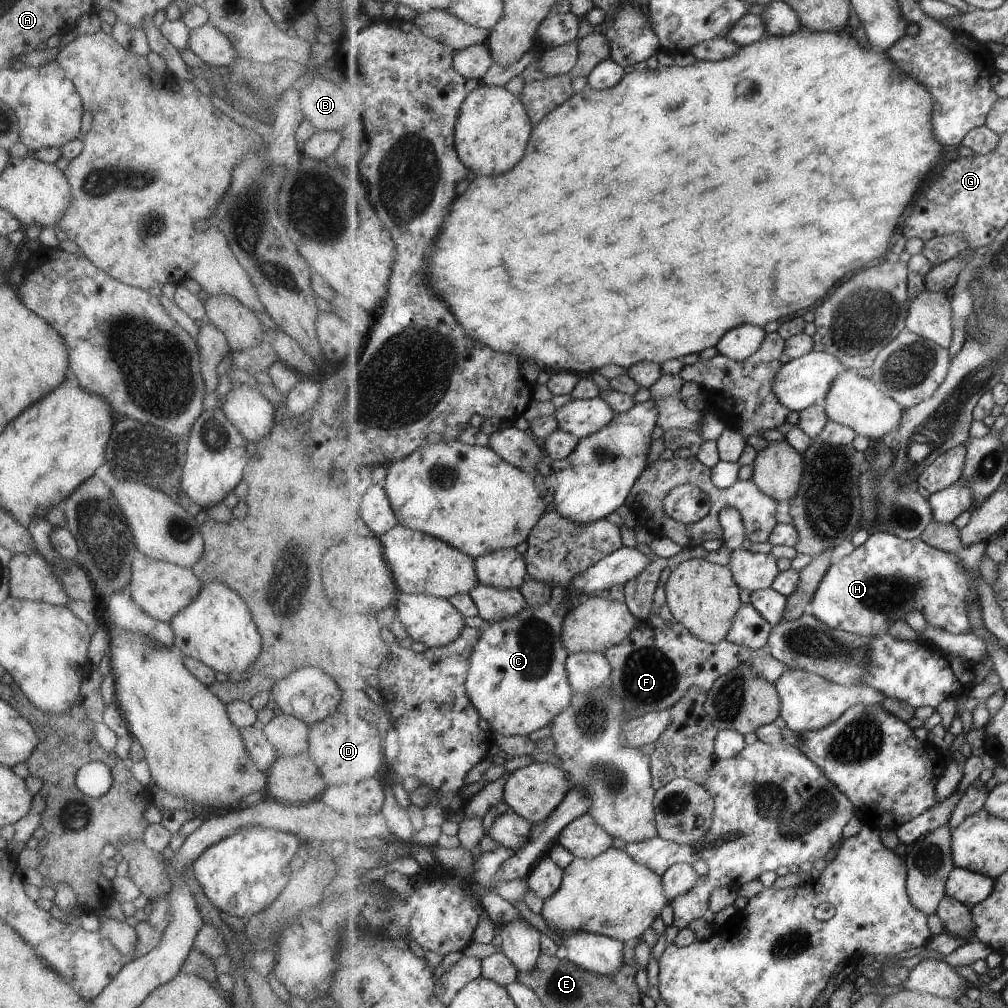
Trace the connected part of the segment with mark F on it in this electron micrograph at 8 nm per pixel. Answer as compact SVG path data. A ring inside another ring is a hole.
M638 621L635 630L621 644L606 650L605 656L612 666L609 680L610 692L624 706L623 726L635 718L641 718L651 713L662 713L670 709L695 685L703 687L709 692L719 677L730 673L738 666L749 663L757 674L772 683L776 683L790 669L784 662L776 659L768 648L754 651L746 646L730 643L727 639L717 644L708 643L698 639L677 621L667 622L663 628L657 628L647 621Z

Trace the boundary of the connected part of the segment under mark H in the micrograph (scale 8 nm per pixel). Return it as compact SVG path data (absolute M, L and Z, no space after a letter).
M878 532L855 547L852 553L831 565L816 590L808 611L835 629L861 635L868 640L881 637L887 632L886 628L891 626L891 622L904 621L913 610L919 610L931 626L954 635L966 635L973 633L970 606L978 601L980 602L980 596L974 572L961 562L957 553L951 554L933 548L921 537L906 541L894 534Z

